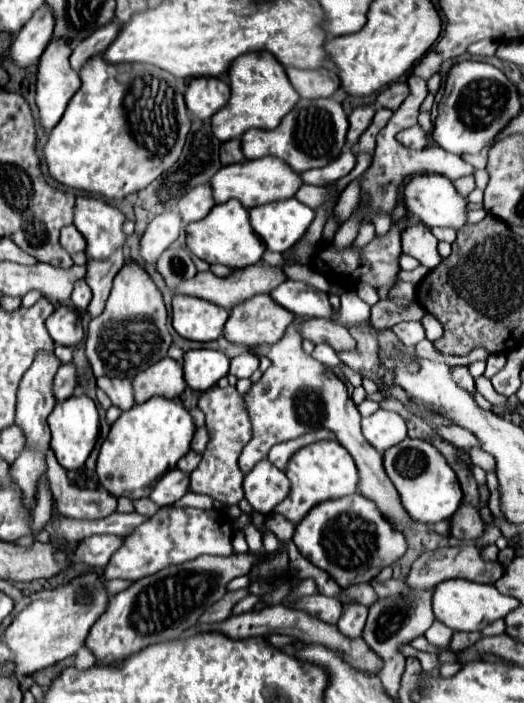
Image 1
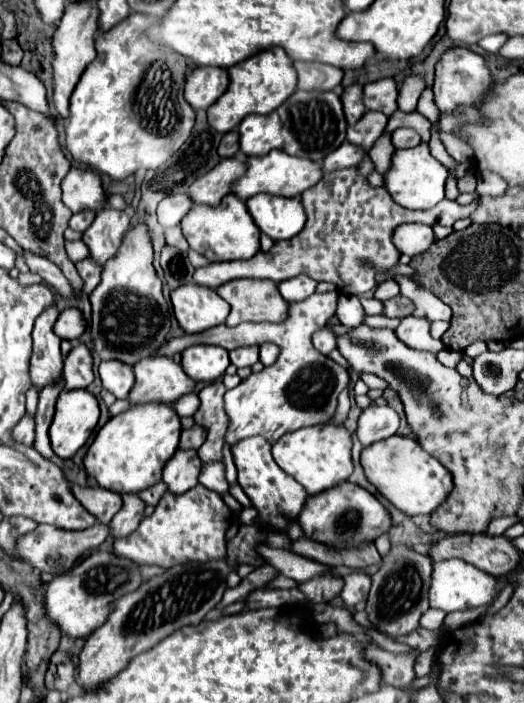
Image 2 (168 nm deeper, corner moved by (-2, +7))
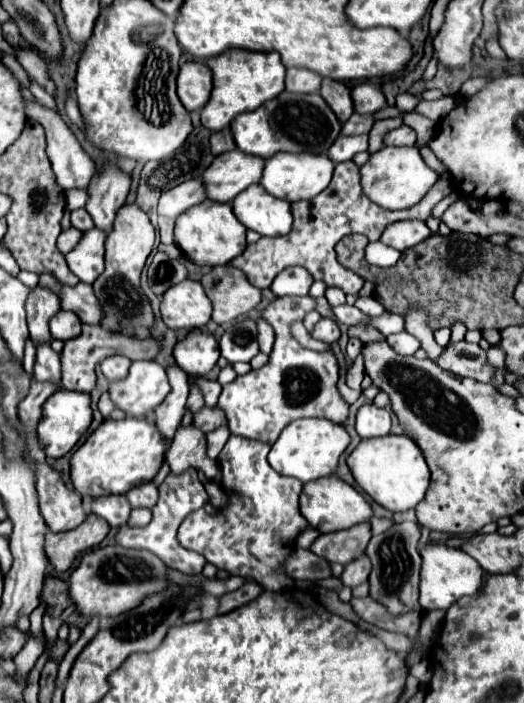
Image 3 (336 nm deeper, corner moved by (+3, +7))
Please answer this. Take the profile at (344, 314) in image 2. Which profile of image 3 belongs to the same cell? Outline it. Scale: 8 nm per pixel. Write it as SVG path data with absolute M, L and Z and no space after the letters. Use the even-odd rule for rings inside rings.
M327 287L325 297L327 297L329 305L343 305L345 303L345 293L339 287Z

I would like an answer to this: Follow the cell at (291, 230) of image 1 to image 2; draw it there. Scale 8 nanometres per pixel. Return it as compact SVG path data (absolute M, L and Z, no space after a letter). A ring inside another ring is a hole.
M256 195L246 201L246 207L260 231L274 241L290 239L306 225L306 213L300 197L284 199L274 195Z

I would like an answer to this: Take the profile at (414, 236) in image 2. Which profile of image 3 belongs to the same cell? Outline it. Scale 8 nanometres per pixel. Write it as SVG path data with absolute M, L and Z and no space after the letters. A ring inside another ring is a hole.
M411 219L411 221L397 221L391 223L383 235L381 241L397 251L405 251L409 247L415 247L417 243L425 241L431 235L429 227L425 225L425 221L419 219Z

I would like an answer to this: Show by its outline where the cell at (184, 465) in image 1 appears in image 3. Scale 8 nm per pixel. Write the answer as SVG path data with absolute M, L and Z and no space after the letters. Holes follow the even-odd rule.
M217 405L215 407L203 407L199 409L197 415L193 415L193 423L203 429L205 433L217 429L221 423L225 423L225 415L223 415L223 409L219 409Z

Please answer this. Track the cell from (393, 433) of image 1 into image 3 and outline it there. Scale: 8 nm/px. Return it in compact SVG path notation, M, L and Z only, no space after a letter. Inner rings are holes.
M367 403L357 411L355 429L357 429L359 437L363 437L363 439L387 435L391 429L391 415L389 415L389 411L379 409L373 403Z

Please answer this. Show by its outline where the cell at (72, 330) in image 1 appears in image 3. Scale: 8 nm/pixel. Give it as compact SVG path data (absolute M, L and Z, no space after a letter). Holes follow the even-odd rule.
M61 309L55 317L51 317L49 329L51 329L53 339L69 341L81 333L81 321L79 321L79 317L75 317L75 313Z

